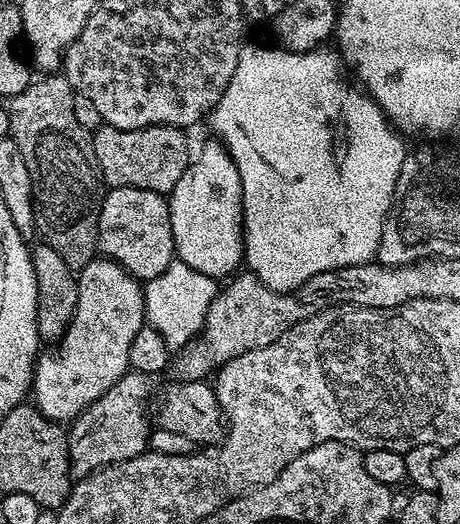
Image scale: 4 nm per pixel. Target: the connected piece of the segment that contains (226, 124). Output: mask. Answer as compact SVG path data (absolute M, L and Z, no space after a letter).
M245 43L240 49L238 66L234 78L226 86L222 98L210 113L212 128L217 132L219 143L227 148L232 160L238 166L242 182L242 202L244 203L244 258L247 271L256 276L270 291L295 293L295 288L303 289L319 272L339 272L358 267L376 260L376 251L382 238L392 200L396 197L398 174L406 155L405 137L393 128L384 111L373 102L371 96L355 83L348 84L347 75L340 76L342 61L335 51L327 52L327 47L317 46L309 52L291 52L279 46Z

